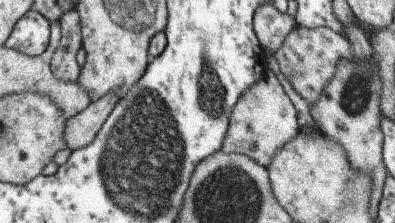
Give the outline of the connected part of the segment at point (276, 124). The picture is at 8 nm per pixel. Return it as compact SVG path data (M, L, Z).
M268 68L263 73L263 79L244 91L236 101L229 116L221 150L225 153L246 155L254 162L267 167L277 152L298 134L299 114L280 82L280 76Z

